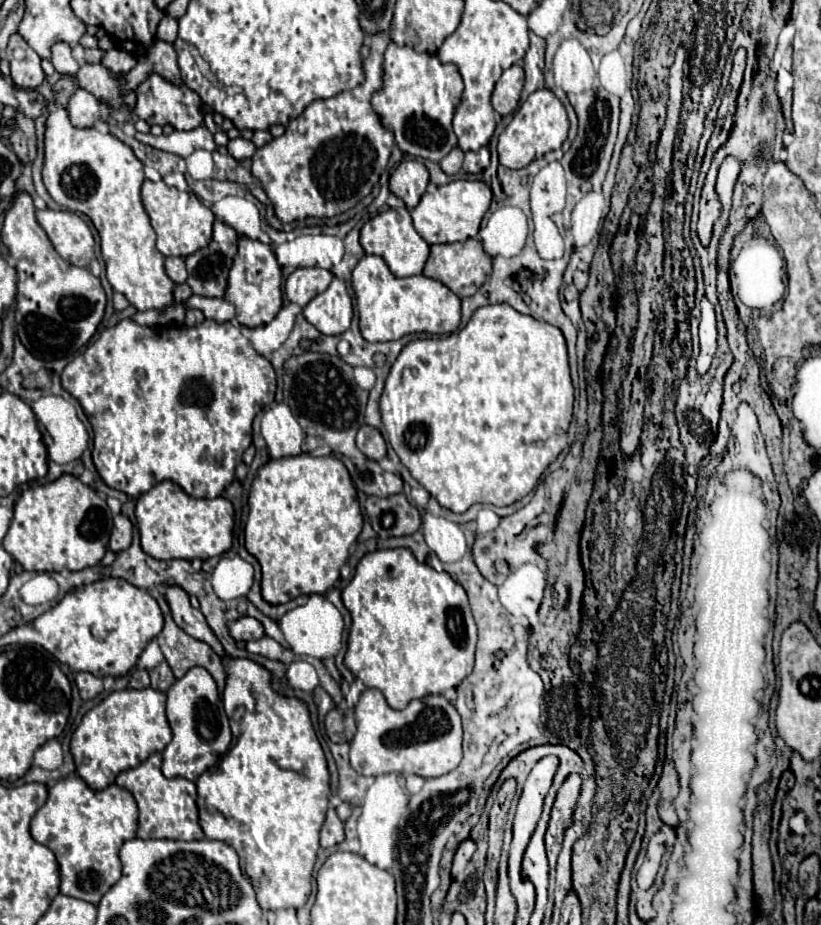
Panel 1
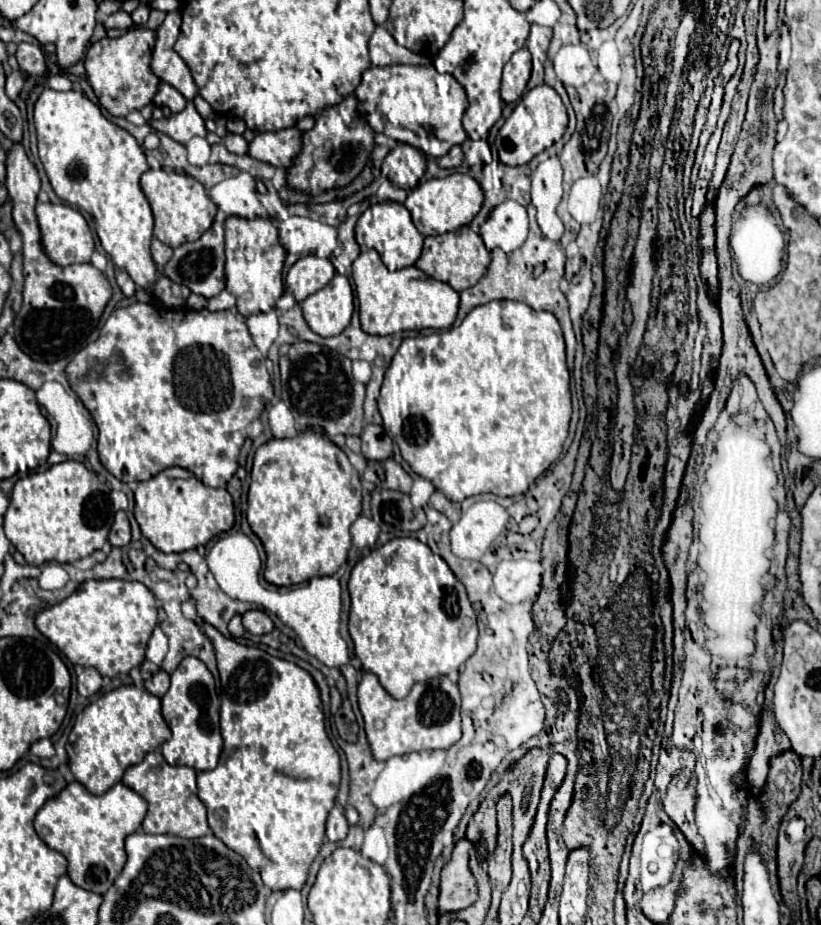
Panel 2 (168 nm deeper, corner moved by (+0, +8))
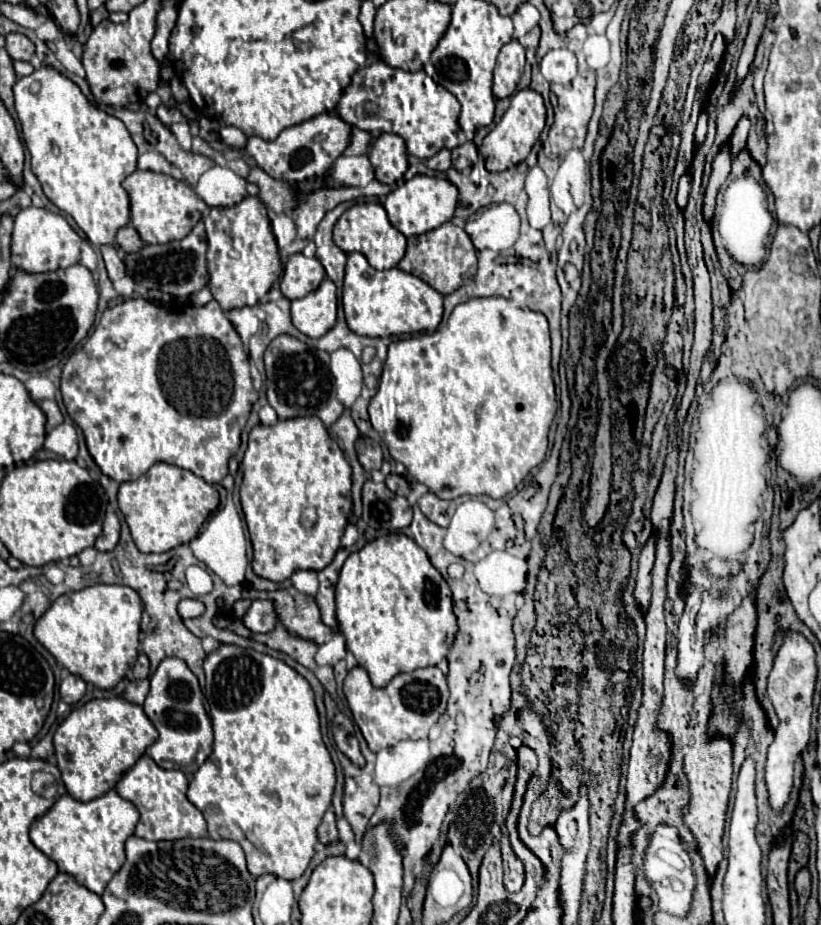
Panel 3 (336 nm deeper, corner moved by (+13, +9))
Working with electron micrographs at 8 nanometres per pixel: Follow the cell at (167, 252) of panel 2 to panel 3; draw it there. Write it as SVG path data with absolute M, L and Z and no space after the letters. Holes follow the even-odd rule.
M130 224L116 232L116 244L118 244L120 252L126 252L126 254L134 252L134 250L140 250L144 246L144 242L138 236L138 232Z

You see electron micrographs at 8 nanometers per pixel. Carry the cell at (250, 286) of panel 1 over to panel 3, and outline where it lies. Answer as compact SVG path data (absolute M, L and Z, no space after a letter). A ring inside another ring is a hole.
M246 196L242 202L234 206L212 208L210 214L204 218L204 224L208 236L208 288L212 296L224 310L254 306L270 290L272 282L282 272L276 238L272 234L264 202L258 196ZM226 230L230 230L230 234L226 234ZM232 248L240 252L238 258L228 256Z

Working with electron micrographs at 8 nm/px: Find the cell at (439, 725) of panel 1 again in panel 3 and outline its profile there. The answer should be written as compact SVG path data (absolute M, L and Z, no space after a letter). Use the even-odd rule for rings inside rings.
M356 666L344 680L344 696L370 750L378 752L386 746L398 744L400 740L428 738L430 728L446 710L448 686L446 676L436 666L426 666L412 672L400 672L390 680L388 686L374 688L368 672L362 666Z

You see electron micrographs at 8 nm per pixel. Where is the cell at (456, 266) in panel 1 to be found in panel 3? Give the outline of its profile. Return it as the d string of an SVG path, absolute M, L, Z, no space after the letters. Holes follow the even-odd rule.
M444 222L436 230L420 236L410 236L406 254L400 260L398 268L412 276L418 276L440 294L450 294L476 274L476 248L470 236L460 226L456 226L454 222Z

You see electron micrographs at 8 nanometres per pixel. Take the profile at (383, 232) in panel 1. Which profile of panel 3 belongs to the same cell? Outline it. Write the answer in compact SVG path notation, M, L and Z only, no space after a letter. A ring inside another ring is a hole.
M374 202L354 204L352 208L348 208L334 224L334 242L346 254L352 252L364 254L370 266L376 270L388 270L398 266L406 250L406 236L394 230L394 226L390 226L390 220L386 218L386 210Z

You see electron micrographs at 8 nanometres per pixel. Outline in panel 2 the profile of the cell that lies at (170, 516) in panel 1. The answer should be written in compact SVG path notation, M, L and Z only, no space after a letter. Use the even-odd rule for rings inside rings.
M169 467L159 475L151 477L149 481L139 483L135 489L135 519L141 527L141 533L163 553L181 553L189 549L197 549L209 543L215 535L225 533L233 527L235 513L233 513L233 499L225 489L213 489L203 485L191 471L181 467Z

